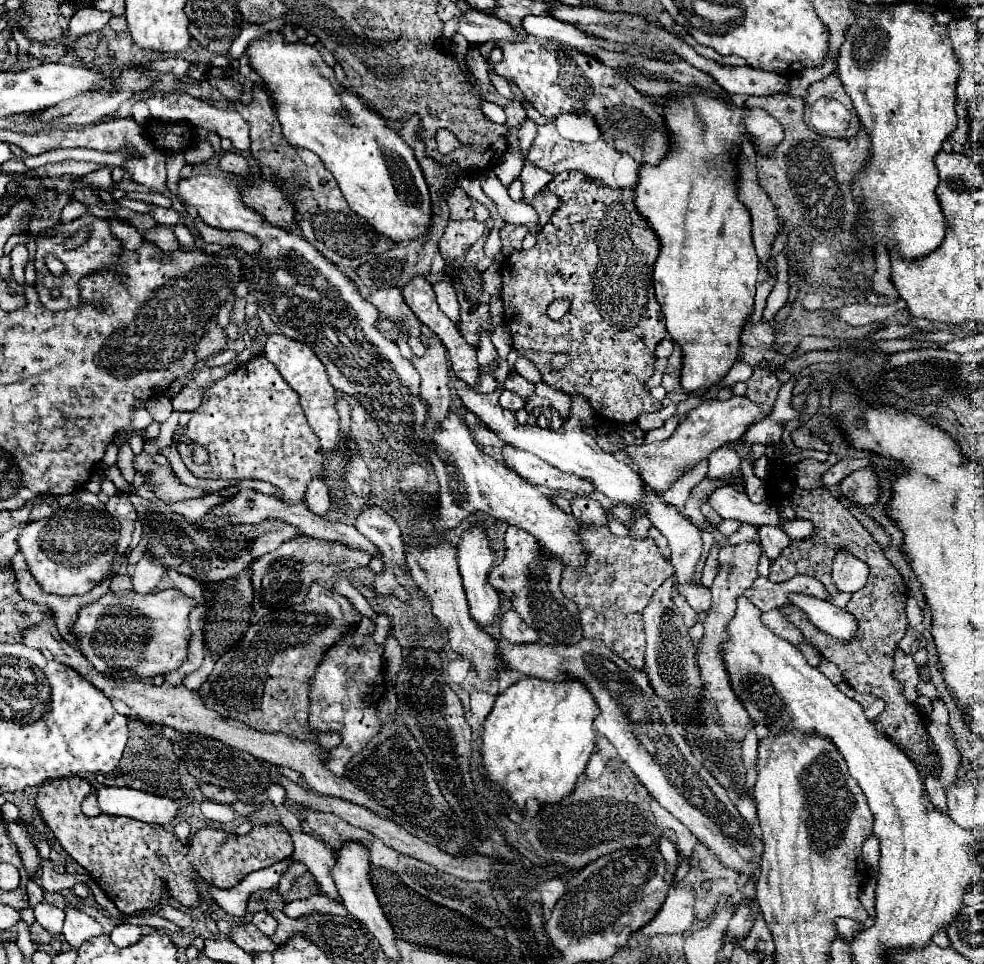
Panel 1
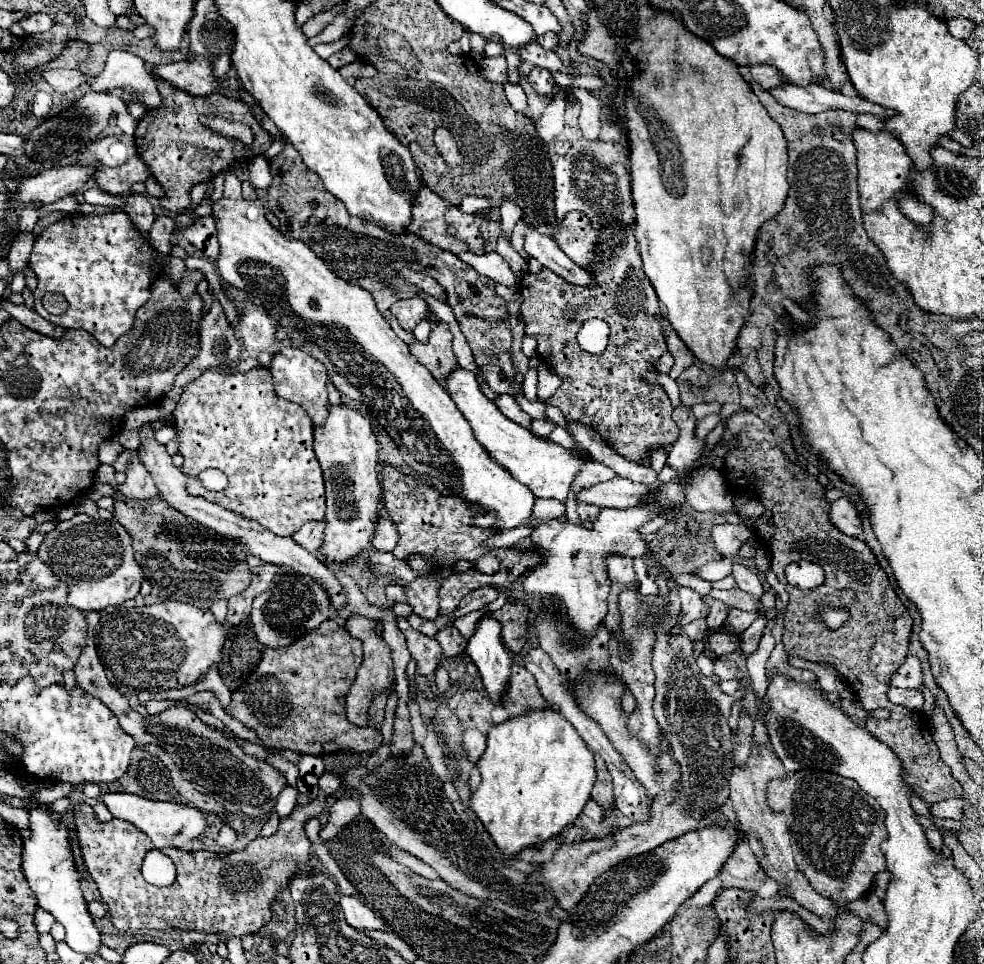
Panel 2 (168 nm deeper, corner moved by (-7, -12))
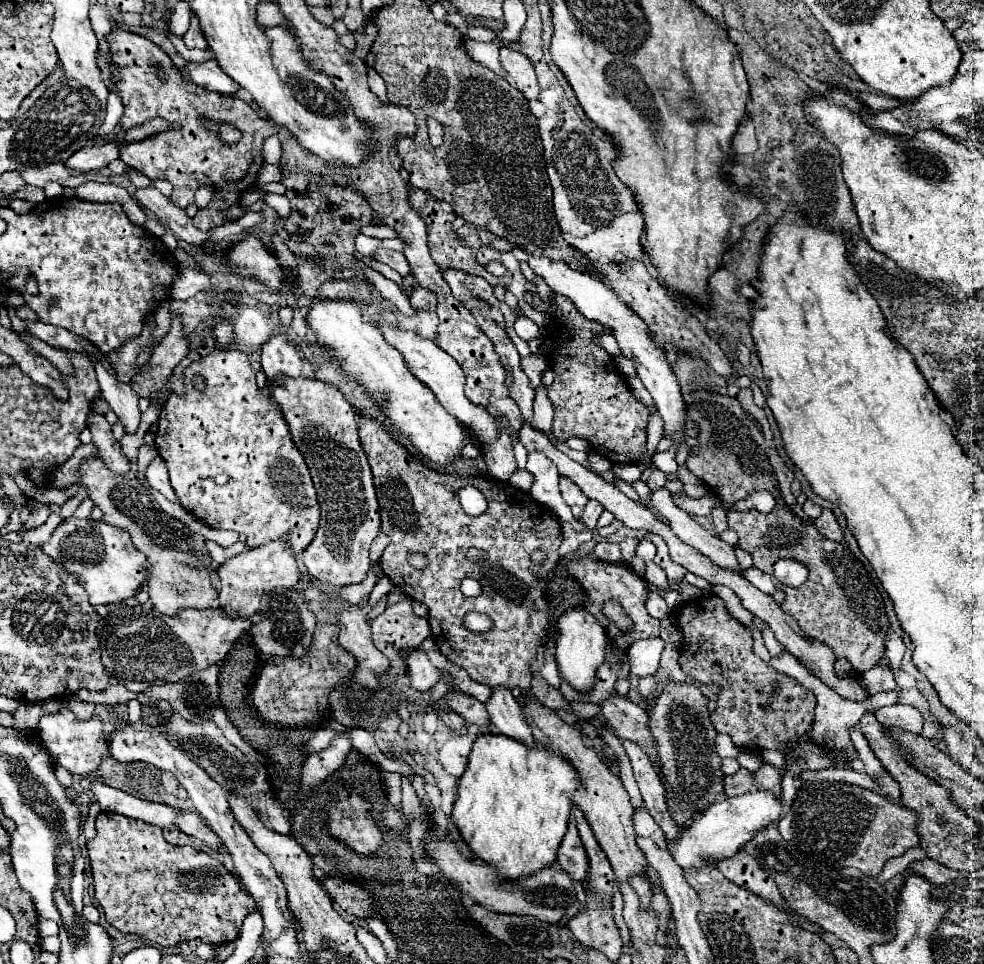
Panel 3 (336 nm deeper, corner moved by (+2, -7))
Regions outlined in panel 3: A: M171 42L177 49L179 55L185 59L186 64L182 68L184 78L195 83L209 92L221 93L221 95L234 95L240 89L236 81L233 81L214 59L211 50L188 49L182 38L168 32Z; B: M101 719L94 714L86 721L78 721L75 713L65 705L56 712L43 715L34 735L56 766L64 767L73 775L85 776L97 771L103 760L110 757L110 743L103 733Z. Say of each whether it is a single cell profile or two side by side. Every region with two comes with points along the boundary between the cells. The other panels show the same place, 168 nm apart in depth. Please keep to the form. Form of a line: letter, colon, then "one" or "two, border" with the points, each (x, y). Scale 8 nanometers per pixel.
A: two, border (213, 58), (201, 61), (185, 61)
B: one

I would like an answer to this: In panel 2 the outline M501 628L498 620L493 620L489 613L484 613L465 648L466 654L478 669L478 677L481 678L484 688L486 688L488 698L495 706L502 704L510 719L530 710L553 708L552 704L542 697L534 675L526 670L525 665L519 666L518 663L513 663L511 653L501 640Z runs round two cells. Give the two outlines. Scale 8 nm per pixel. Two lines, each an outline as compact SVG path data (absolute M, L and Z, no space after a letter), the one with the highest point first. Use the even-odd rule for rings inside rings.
M484 613L465 648L495 706L501 705L513 666L512 655L501 640L501 628L498 620Z
M513 663L510 673L509 685L502 694L501 704L510 719L520 716L530 710L553 708L541 695L536 678L526 670L525 665Z

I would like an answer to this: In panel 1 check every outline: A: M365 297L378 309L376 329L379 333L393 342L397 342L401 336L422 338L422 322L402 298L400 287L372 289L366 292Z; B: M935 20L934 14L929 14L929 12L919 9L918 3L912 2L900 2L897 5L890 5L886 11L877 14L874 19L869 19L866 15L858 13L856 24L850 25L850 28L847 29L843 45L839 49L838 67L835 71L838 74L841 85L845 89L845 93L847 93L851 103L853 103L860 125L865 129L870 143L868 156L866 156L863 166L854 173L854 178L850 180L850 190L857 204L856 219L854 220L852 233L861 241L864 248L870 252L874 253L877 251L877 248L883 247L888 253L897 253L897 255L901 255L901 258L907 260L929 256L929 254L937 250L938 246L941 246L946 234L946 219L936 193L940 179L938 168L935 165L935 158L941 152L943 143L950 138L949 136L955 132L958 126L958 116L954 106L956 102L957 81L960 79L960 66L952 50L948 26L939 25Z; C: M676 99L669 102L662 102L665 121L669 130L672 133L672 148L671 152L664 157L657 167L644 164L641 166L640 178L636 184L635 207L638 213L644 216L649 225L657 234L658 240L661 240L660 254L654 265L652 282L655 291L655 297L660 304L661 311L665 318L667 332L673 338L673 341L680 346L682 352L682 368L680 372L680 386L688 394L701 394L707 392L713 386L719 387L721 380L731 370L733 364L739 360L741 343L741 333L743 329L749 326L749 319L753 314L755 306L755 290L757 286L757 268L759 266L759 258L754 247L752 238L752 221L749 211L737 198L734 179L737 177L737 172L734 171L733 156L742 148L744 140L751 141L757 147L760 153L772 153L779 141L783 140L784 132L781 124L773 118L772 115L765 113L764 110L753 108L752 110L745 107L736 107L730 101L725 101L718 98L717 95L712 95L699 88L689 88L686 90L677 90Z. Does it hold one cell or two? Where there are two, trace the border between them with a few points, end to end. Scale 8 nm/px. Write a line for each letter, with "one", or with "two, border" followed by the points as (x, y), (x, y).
A: one
B: one
C: one

